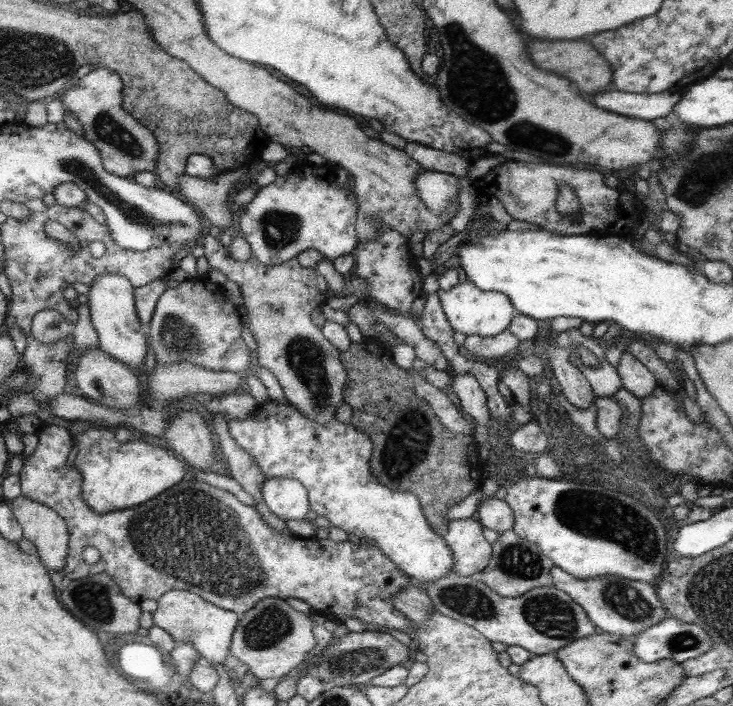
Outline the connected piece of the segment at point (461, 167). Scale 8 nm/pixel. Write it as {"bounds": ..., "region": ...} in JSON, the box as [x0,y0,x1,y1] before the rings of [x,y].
{"bounds":[404,141,473,178],"region":[[[408,141],[404,151],[410,155],[410,158],[416,159],[424,170],[444,172],[455,175],[456,178],[468,176],[469,167],[473,163],[456,153],[434,149],[416,142]]]}

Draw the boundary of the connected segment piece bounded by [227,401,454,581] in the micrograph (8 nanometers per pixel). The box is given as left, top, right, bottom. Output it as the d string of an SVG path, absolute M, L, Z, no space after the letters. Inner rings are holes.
M264 401L254 413L243 419L227 420L229 433L240 448L244 448L258 464L265 478L293 478L301 482L308 491L309 505L314 512L324 516L331 526L342 528L348 535L357 536L362 542L376 542L376 546L397 564L406 575L418 581L434 581L452 573L454 558L443 538L436 535L426 517L418 497L410 491L392 490L380 484L370 470L372 440L368 434L356 429L352 423L330 419L320 424L302 415L290 403Z

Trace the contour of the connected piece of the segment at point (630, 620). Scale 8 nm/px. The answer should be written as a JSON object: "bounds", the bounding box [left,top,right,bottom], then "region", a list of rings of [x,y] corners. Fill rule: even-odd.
{"bounds":[550,566,668,638],"region":[[[559,566],[550,569],[552,584],[578,603],[588,618],[605,633],[632,638],[642,630],[666,619],[668,614],[656,596],[656,585],[633,581],[618,575],[598,575],[589,579],[574,578]]]}

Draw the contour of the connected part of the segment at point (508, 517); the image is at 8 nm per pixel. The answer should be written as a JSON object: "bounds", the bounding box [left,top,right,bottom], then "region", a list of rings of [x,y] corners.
{"bounds":[477,496,514,534],"region":[[[495,496],[486,497],[477,505],[477,510],[481,524],[496,530],[499,534],[514,527],[513,510],[507,502],[504,502],[504,499],[498,499]]]}

